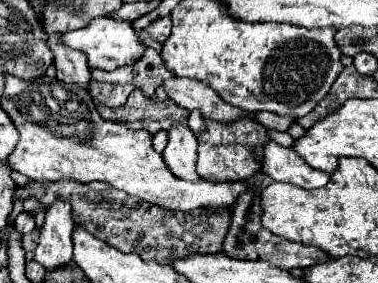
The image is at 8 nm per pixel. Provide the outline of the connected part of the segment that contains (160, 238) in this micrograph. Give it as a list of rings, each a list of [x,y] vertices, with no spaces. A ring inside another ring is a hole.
[[[30,181],[26,187],[16,191],[20,199],[34,195],[48,207],[54,199],[62,197],[72,201],[74,221],[84,227],[94,237],[106,241],[124,253],[138,253],[144,261],[156,261],[170,265],[176,259],[186,259],[190,255],[208,255],[220,253],[222,241],[230,227],[230,211],[212,211],[212,209],[196,209],[196,211],[166,211],[158,205],[144,203],[142,199],[132,199],[124,191],[106,189],[106,191],[88,191],[84,185],[74,181],[58,181],[58,183],[38,183]]]

